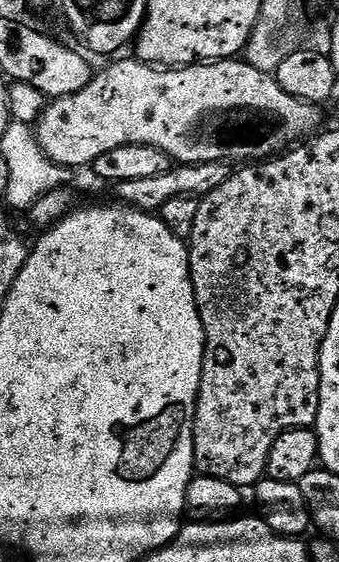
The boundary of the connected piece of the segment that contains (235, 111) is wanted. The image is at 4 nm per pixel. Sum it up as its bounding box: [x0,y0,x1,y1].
[36,57,323,169]

